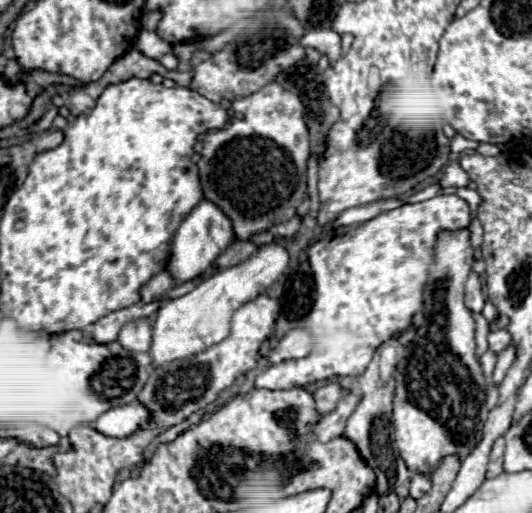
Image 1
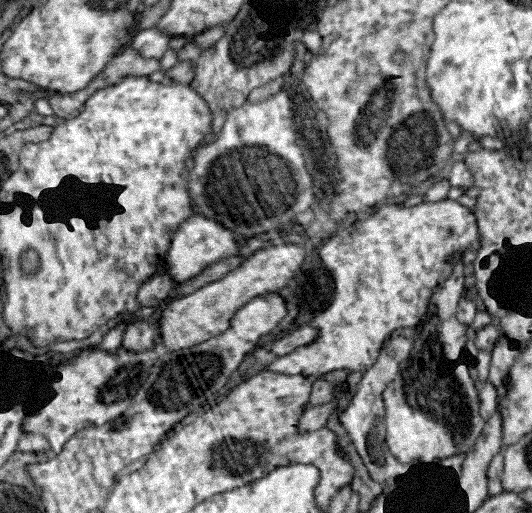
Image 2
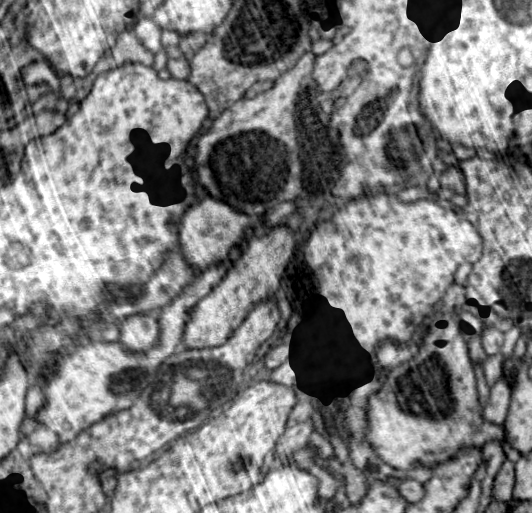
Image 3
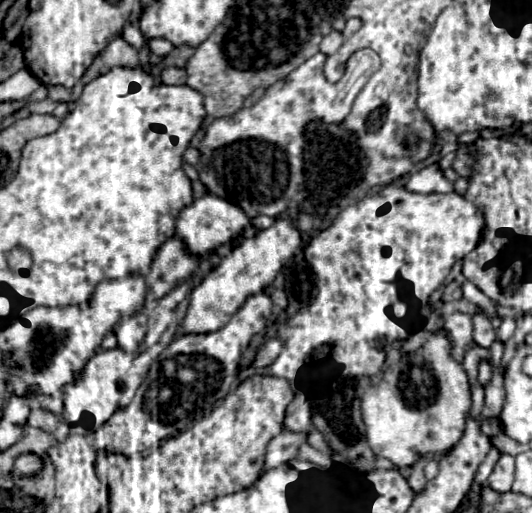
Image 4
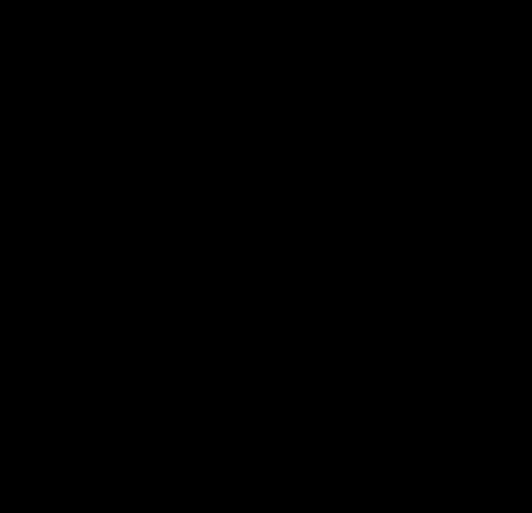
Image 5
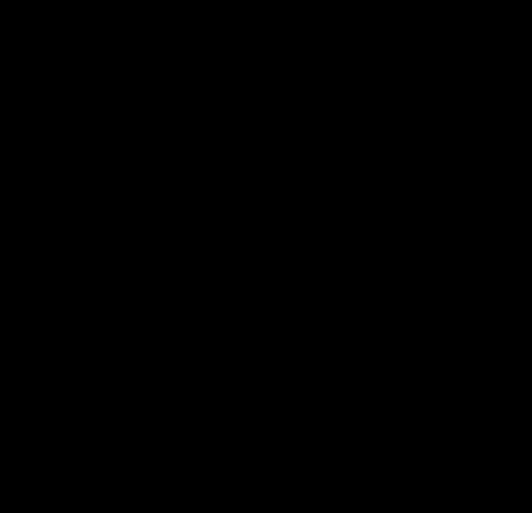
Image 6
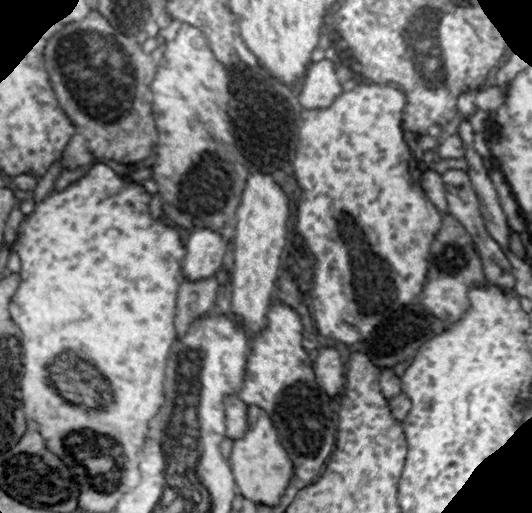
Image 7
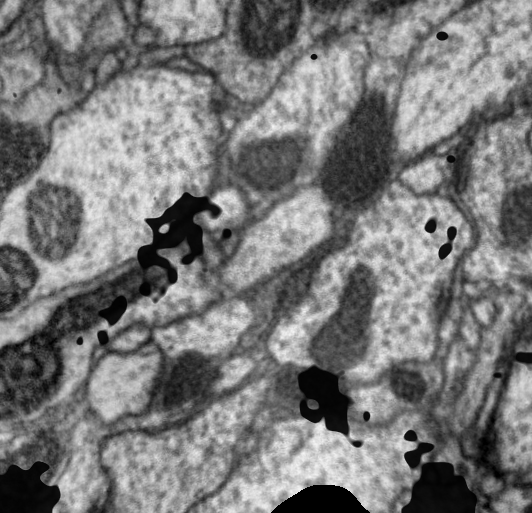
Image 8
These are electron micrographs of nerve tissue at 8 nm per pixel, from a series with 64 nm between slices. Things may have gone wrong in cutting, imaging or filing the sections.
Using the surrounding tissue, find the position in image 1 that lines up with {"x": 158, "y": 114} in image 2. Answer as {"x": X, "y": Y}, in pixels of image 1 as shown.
{"x": 164, "y": 109}

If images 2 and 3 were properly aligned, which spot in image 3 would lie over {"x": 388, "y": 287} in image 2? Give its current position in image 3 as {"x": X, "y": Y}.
{"x": 377, "y": 292}

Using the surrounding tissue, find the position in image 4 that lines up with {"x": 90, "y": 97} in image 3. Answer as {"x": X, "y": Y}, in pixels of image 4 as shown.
{"x": 82, "y": 107}

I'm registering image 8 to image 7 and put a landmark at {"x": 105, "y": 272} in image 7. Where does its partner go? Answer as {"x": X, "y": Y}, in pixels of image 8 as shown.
{"x": 141, "y": 160}

